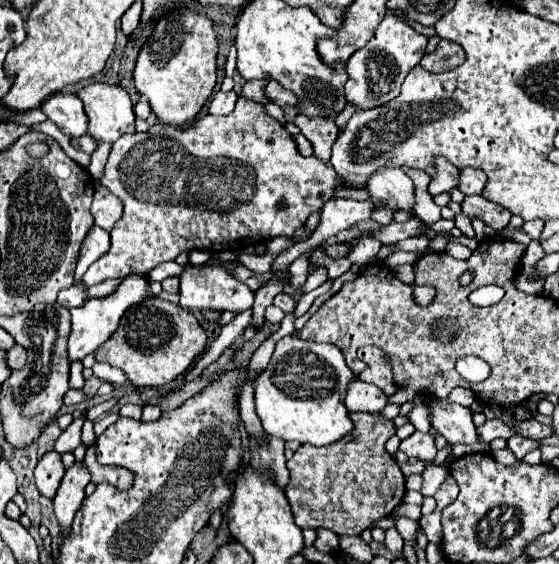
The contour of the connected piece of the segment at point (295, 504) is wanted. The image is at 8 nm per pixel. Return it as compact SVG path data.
M368 412L350 414L350 416L354 422L352 434L342 438L340 442L334 442L334 444L322 446L322 448L302 444L294 452L294 456L286 462L286 466L290 470L290 484L286 488L286 498L292 506L296 524L302 530L320 526L320 528L328 528L336 534L360 534L362 530L372 528L374 522L390 516L390 512L402 502L402 498L406 494L404 474L402 474L398 462L394 460L394 456L390 456L384 448L388 438L396 434L394 422L382 414L368 414Z

